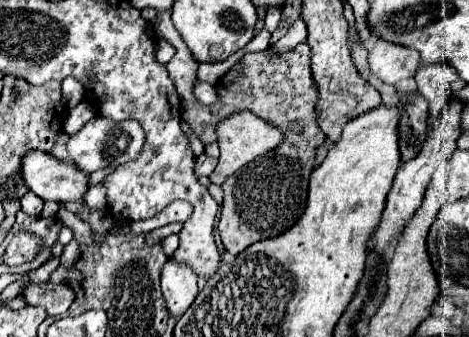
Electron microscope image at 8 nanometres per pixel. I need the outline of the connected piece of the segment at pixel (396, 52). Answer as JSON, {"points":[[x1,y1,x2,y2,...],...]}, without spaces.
{"points":[[375,41,367,55,369,71,383,83,397,85,403,79,415,77,419,69,419,53,413,49,391,45,387,41]]}

